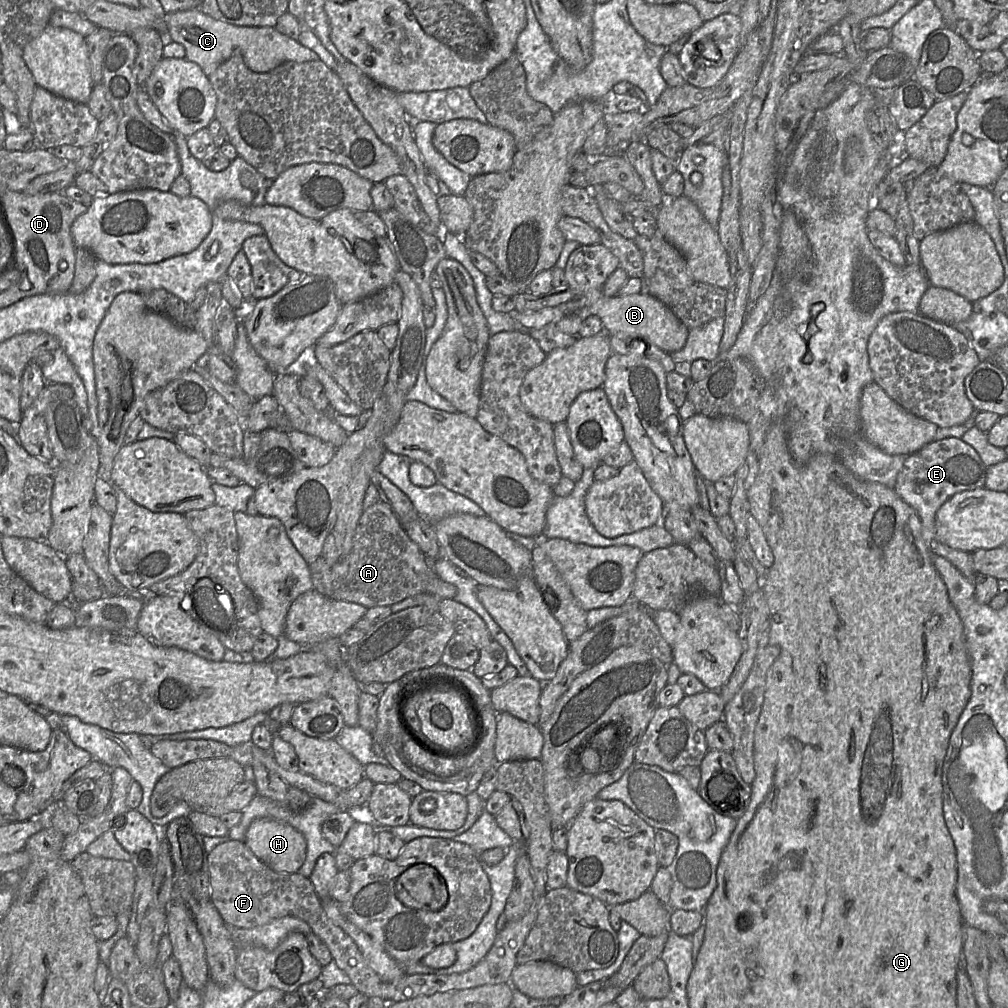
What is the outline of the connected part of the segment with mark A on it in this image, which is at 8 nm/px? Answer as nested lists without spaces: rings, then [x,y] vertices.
[[[378,501],[362,513],[349,554],[328,565],[320,556],[309,564],[313,589],[338,601],[361,604],[366,608],[392,606],[425,592],[428,558],[406,534],[391,507]]]

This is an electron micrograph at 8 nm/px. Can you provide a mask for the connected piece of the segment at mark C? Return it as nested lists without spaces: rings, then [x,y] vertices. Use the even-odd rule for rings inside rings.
[[[199,8],[181,10],[166,14],[170,40],[185,47],[185,58],[197,63],[209,76],[217,67],[234,54],[242,55],[245,64],[254,72],[265,73],[280,64],[292,62],[308,62],[319,59],[311,49],[297,40],[278,32],[274,27],[249,27],[229,24],[216,20],[203,13]]]

